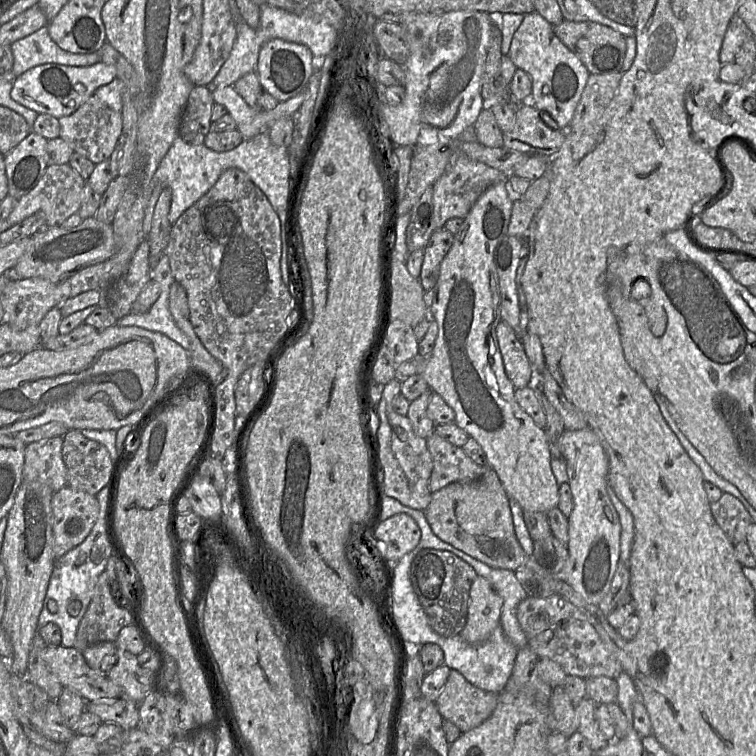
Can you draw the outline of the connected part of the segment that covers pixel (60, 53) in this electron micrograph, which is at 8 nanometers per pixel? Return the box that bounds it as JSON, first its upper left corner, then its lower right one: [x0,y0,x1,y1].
[10,25,100,76]

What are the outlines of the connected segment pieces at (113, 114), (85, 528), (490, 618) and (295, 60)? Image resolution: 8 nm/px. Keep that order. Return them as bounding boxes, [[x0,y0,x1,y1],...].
[[58,95,123,165],[52,485,99,563],[459,575,503,644],[256,38,316,102]]

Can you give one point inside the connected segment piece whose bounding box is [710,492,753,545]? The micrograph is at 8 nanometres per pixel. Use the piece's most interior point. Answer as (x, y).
(729, 513)

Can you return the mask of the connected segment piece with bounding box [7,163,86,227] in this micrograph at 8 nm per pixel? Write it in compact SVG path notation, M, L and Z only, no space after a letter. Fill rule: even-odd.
M69 163L47 166L38 184L16 202L7 218L9 227L38 212L44 213L48 226L62 226L67 218L79 211L85 184L85 179Z

